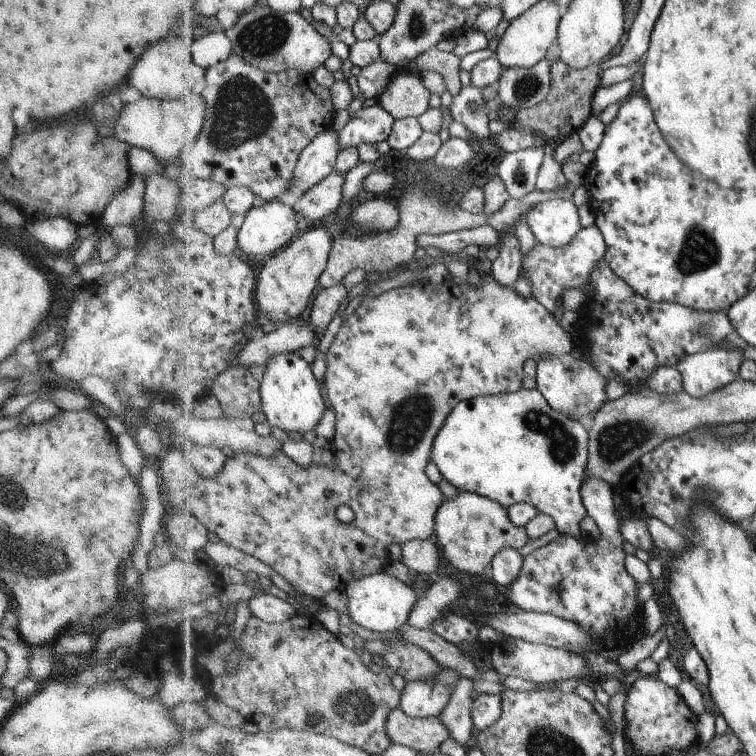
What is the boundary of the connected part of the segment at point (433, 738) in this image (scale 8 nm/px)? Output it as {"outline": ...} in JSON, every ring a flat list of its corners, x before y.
{"outline":[[402,707,389,718,387,731,393,744,409,746,419,753,437,752,440,744,451,736,447,725,439,717,413,717]]}

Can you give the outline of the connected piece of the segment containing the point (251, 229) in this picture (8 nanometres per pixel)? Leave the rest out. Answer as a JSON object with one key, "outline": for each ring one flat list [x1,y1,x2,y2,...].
{"outline":[[280,199,267,201,259,207,254,207,239,230,239,246,253,259,262,257,267,260,297,238,296,234,300,230,298,216,299,212,295,209,295,206,290,206,290,204,286,204]]}

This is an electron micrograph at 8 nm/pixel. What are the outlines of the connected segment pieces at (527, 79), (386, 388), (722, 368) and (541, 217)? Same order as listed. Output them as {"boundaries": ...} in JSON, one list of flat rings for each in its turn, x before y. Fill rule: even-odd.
{"boundaries":[[[544,58,530,68,503,69,496,83,500,106,530,108,546,99,553,82,552,66,548,61]],[[460,280,442,283,416,282,405,287,392,289,376,297,364,299,361,305,342,326,336,336,336,341,329,349,329,369,325,380,328,399,337,412,337,431,334,446,336,466,330,467,317,462,311,467,303,467,282,448,276,456,267,457,253,452,237,452,227,460,222,472,215,477,203,477,191,490,190,495,182,497,183,512,193,512,212,532,214,538,226,541,228,544,258,557,269,564,274,570,286,577,300,592,324,602,334,591,346,591,350,584,370,575,384,572,390,562,390,546,402,546,413,540,428,540,434,532,434,514,444,501,440,487,432,483,428,476,430,450,433,450,434,436,439,434,445,420,452,414,452,408,465,400,476,399,482,395,499,395,500,393,516,392,522,386,524,378,524,362,536,354,564,356,572,350,572,337,568,348,568,332,554,320,554,314,534,298,525,299,518,296,513,287,503,287,494,281,482,281,478,289,473,289,467,282]],[[743,344,733,349,714,349,683,357,676,368,681,374,683,390,694,398,705,398,739,378,744,364]],[[554,198,537,204,527,213,529,231,538,243,561,249,581,231,578,209,572,200]]]}

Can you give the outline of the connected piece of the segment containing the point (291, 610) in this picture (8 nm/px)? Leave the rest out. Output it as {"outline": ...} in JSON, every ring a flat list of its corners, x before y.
{"outline":[[265,589,249,600,249,608,253,615,274,624,285,623,300,614,292,602,274,596]]}

